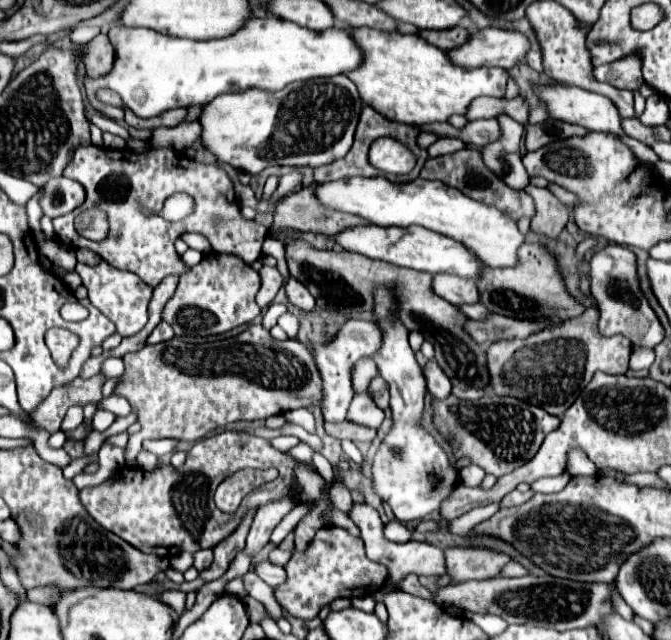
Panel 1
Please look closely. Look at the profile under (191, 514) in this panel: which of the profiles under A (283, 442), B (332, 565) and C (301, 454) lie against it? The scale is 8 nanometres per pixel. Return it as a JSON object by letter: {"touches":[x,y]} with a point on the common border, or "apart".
{"A":{"touches":[276,448]},"B":{"touches":[312,538]},"C":{"touches":[296,460]}}

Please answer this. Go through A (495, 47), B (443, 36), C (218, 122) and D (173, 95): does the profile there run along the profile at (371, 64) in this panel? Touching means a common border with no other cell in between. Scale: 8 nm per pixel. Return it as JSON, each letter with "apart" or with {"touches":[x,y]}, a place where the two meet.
{"A":{"touches":[471,67]},"B":{"touches":[430,43]},"C":{"touches":[355,86]},"D":{"touches":[360,51]}}

